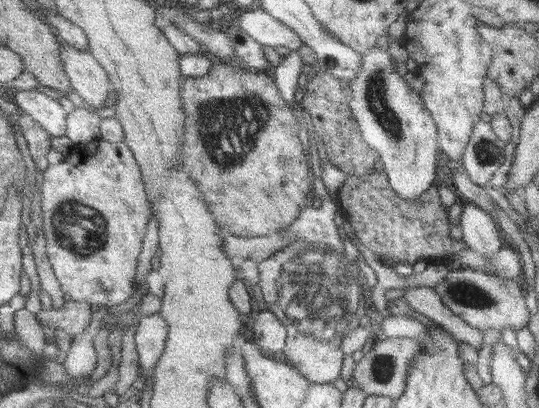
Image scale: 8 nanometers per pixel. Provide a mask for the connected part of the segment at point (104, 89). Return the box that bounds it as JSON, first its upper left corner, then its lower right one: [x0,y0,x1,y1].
[62,41,114,108]

